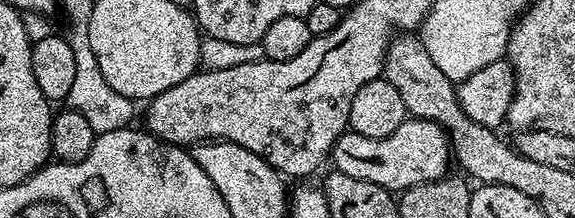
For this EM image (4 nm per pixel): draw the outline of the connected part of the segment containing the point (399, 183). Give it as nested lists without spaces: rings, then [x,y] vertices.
[[[408,118],[385,138],[365,138],[365,134],[346,131],[331,147],[329,157],[334,171],[349,174],[349,178],[361,178],[387,189],[392,194],[402,194],[407,189],[441,180],[448,175],[453,164],[449,134],[440,124],[428,120]]]

